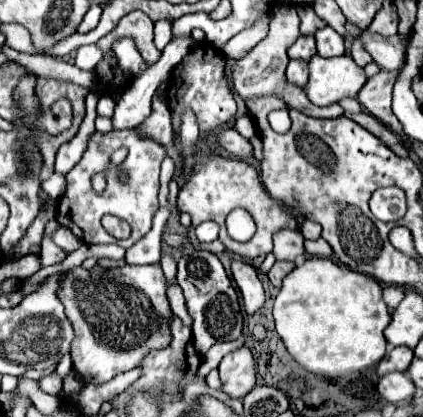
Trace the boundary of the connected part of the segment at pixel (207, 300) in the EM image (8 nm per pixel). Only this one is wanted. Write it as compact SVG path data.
M194 251L192 255L184 255L178 261L178 285L184 291L186 307L190 317L194 319L192 337L194 347L200 355L204 355L214 343L234 341L242 331L242 315L238 305L238 295L220 263L220 259L210 251Z

